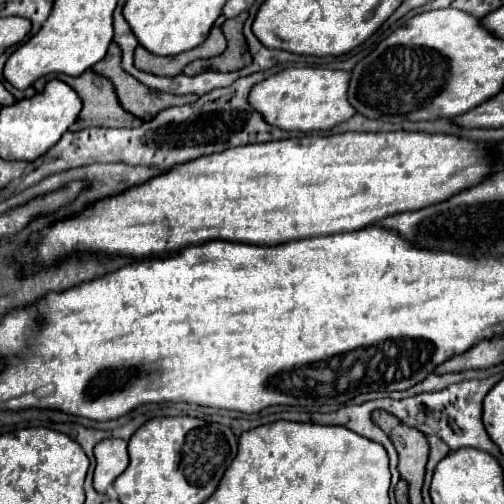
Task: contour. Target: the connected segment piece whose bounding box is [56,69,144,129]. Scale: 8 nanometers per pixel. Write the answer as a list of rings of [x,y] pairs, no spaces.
[[[88,69],[80,77],[70,77],[64,73],[56,75],[60,81],[74,87],[74,91],[80,95],[84,107],[78,115],[78,127],[138,127],[144,121],[134,117],[132,113],[126,113],[124,107],[118,101],[118,95],[114,93],[114,85],[106,81],[106,77],[100,77],[100,73],[92,73]]]

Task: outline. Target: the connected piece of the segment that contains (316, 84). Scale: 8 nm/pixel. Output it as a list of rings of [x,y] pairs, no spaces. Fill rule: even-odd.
[[[284,69],[250,91],[250,105],[262,113],[266,123],[286,131],[328,131],[354,117],[354,107],[346,99],[350,71],[338,69]]]

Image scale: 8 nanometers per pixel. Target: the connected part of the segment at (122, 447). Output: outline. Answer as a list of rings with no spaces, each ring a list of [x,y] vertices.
[[[104,439],[94,447],[94,489],[98,493],[106,493],[108,485],[128,467],[126,447],[128,443],[124,439]]]

